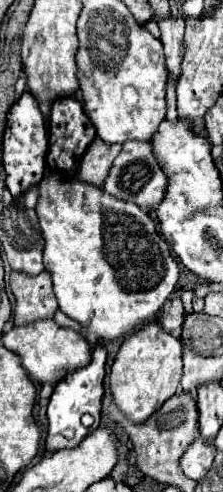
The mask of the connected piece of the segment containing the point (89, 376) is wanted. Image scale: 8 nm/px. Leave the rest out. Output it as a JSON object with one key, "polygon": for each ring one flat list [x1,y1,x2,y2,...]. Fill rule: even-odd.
{"polygon":[[101,344,93,346,93,358,87,366,77,368,75,372,67,374,53,390,49,408,47,408,47,418,49,418,49,434,47,434,47,448,57,452,61,448,73,448,77,446,85,434,93,428,99,426,101,418,101,400,103,400,103,376,105,376,105,362,107,362,107,350],[91,414,95,418,91,428,85,428,81,424,81,416]]}

